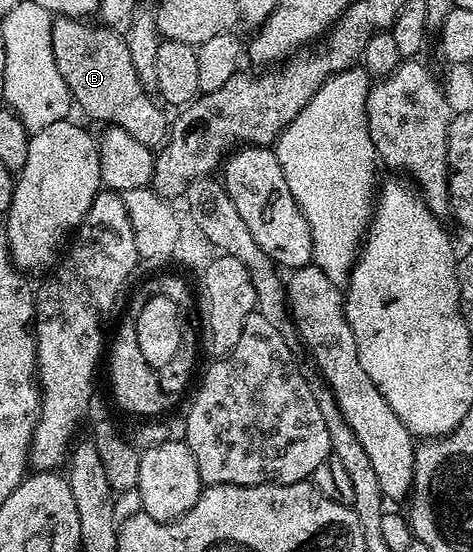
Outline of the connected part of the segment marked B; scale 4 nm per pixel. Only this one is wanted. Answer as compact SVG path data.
M54 17L52 55L56 55L56 66L70 88L73 104L77 108L79 105L92 120L103 121L103 126L115 125L128 131L132 139L140 139L140 143L161 146L168 136L167 110L137 78L125 36L104 24L92 22L80 17Z

